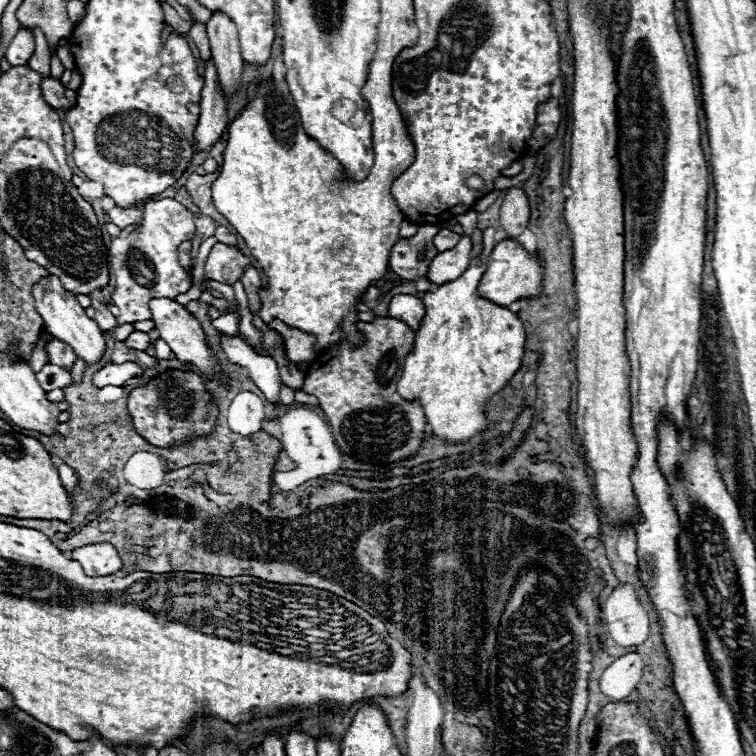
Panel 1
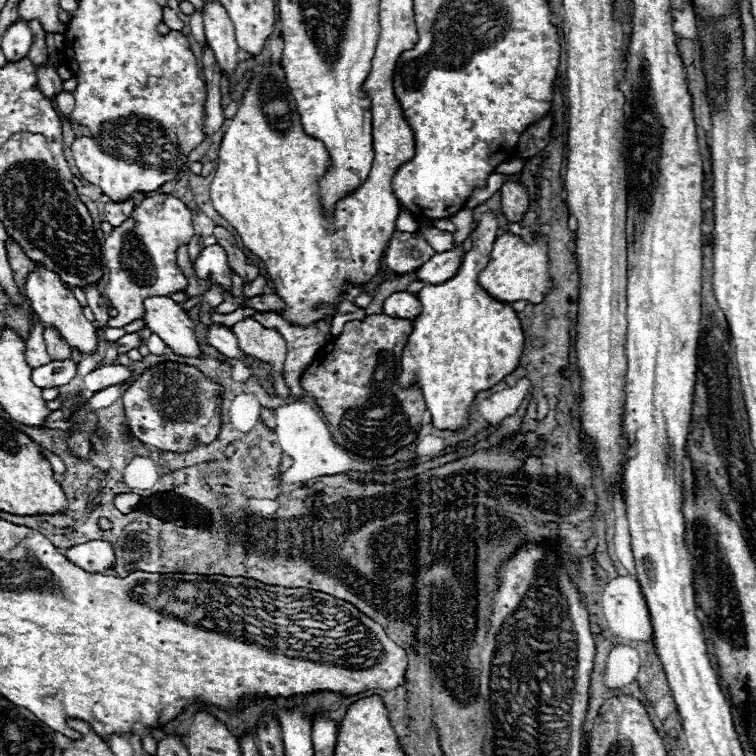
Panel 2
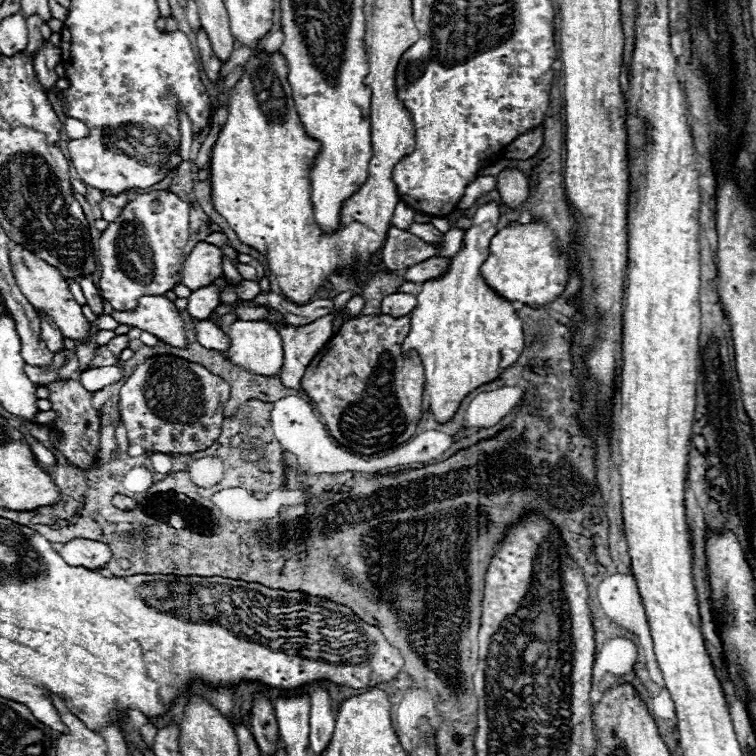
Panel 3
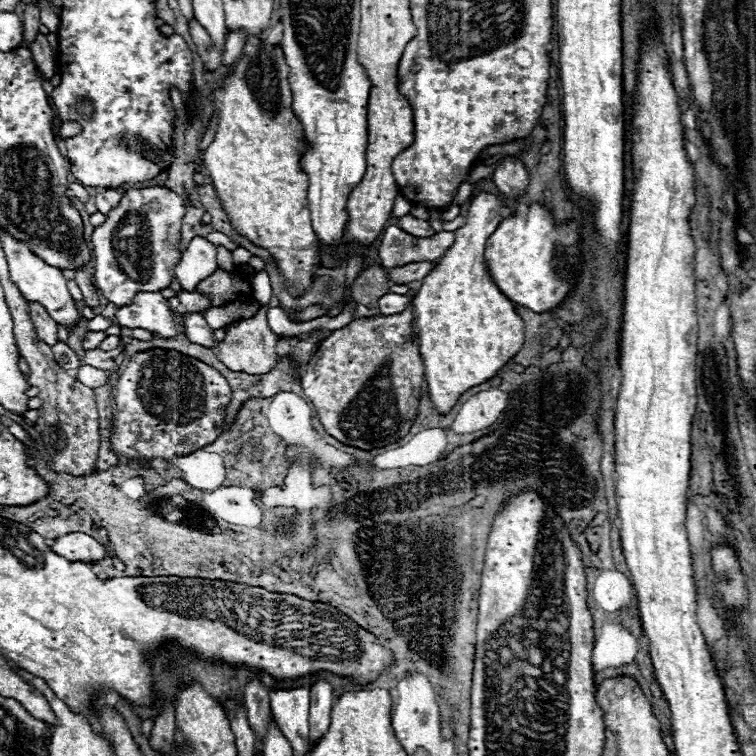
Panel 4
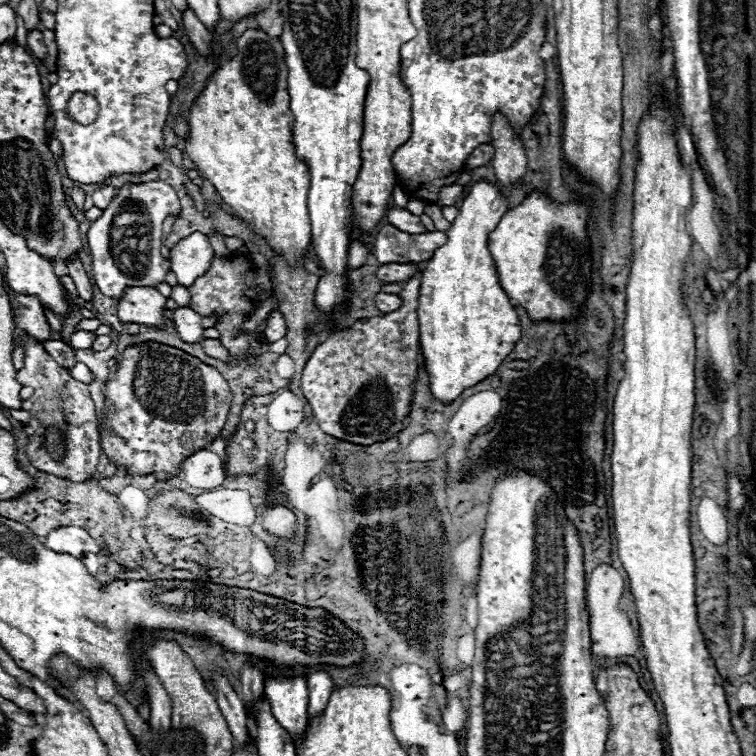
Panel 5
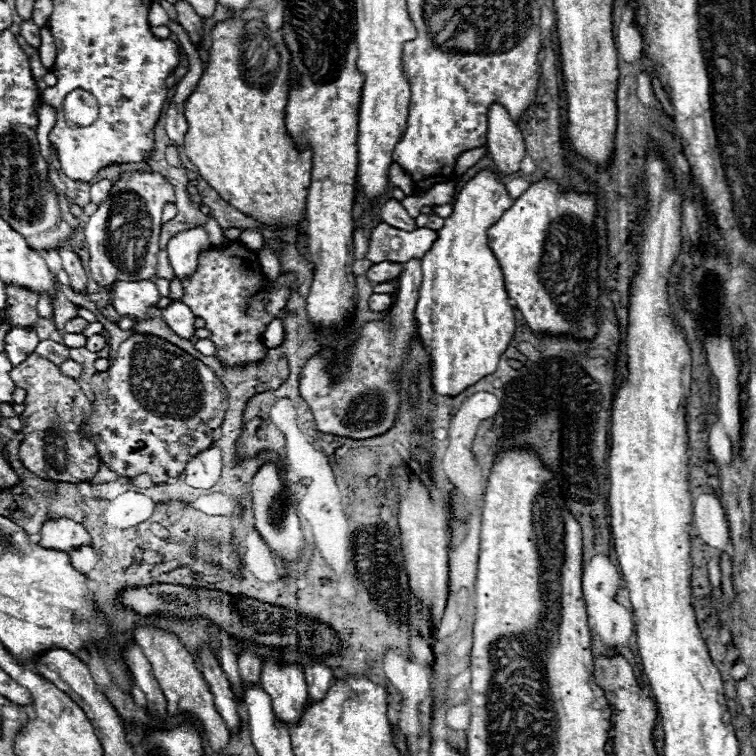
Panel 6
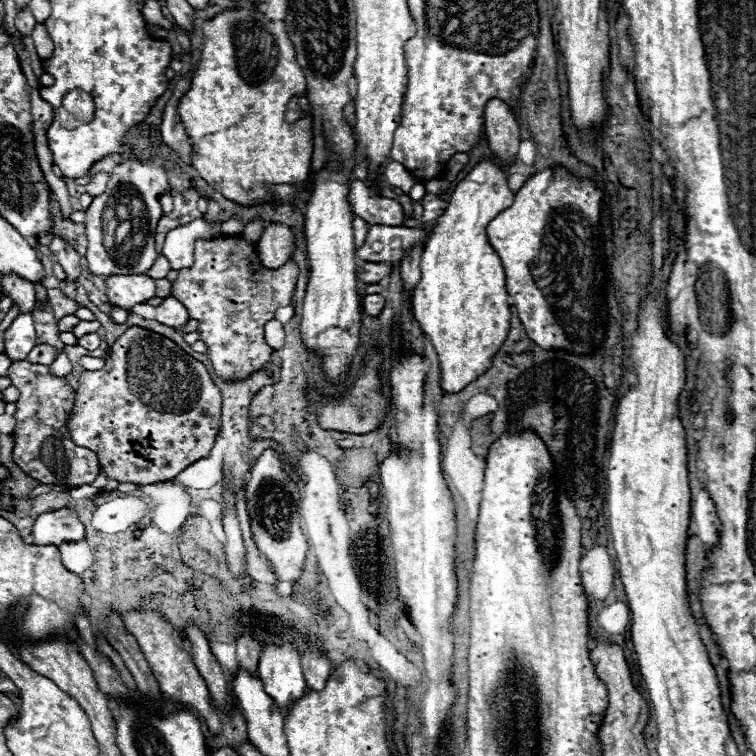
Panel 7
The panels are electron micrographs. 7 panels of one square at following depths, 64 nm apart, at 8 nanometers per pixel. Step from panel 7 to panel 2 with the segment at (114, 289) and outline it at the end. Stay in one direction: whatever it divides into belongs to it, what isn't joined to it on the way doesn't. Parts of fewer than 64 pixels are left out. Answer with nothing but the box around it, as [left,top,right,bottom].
[144,296,202,358]

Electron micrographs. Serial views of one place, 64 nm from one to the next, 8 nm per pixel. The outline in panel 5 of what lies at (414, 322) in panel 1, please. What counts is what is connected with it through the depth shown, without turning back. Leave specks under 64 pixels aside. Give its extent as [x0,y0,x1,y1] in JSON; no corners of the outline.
[374,292,402,314]

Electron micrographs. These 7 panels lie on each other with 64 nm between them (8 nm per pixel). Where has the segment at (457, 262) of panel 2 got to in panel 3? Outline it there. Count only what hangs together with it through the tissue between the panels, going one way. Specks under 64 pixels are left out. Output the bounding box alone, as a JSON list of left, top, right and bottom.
[404,256,450,282]

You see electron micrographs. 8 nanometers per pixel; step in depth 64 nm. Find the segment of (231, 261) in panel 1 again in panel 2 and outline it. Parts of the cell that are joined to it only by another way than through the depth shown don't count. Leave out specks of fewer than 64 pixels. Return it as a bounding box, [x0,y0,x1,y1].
[194,244,234,290]

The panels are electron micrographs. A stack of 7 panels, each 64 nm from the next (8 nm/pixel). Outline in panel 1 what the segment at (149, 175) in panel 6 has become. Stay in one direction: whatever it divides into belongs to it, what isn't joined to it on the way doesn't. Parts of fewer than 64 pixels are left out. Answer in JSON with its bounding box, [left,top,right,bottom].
[108,198,194,324]

